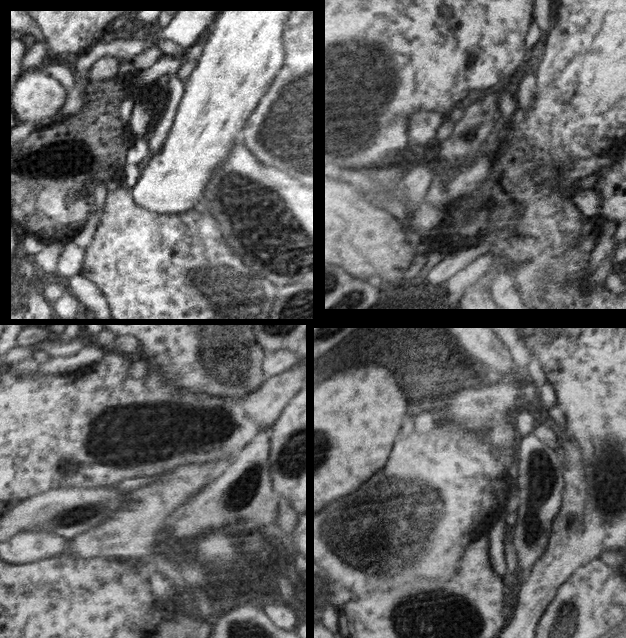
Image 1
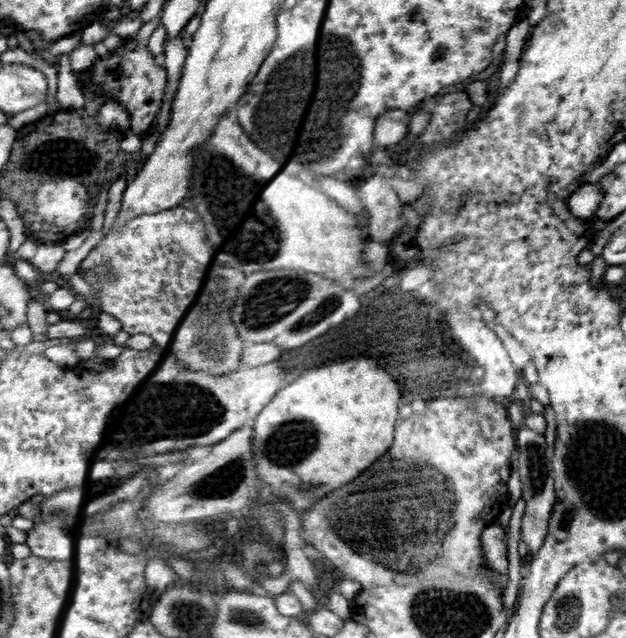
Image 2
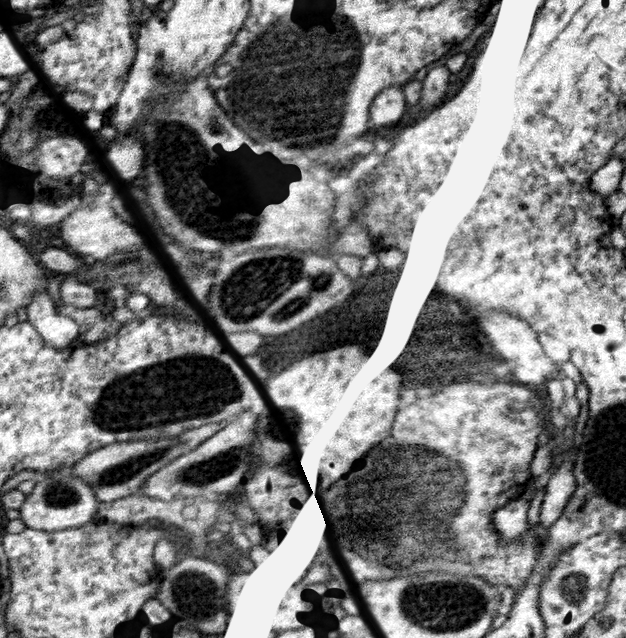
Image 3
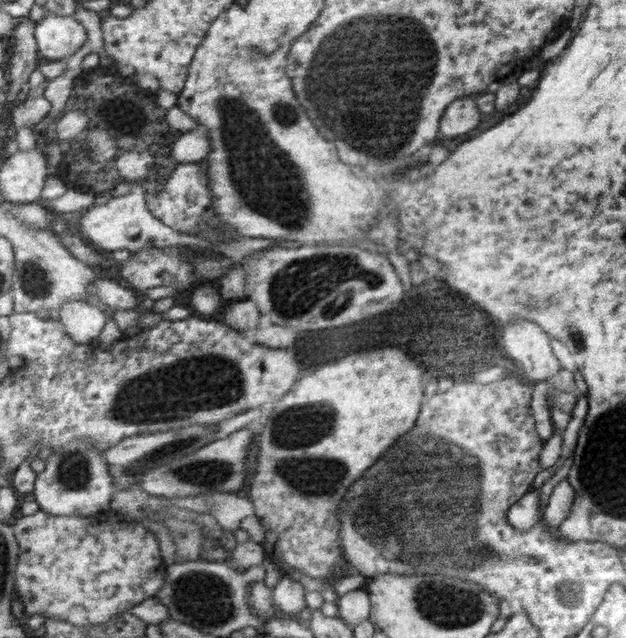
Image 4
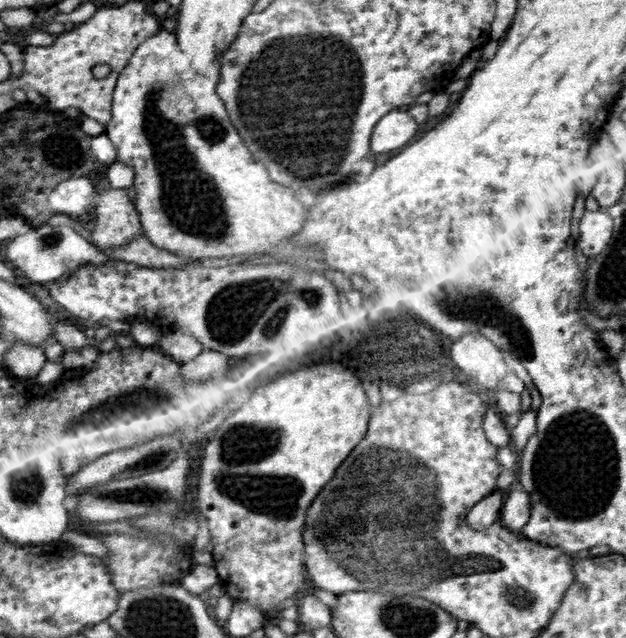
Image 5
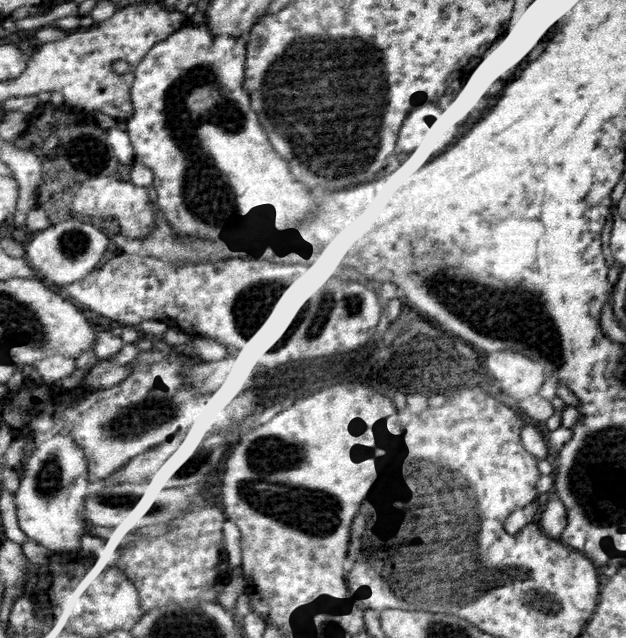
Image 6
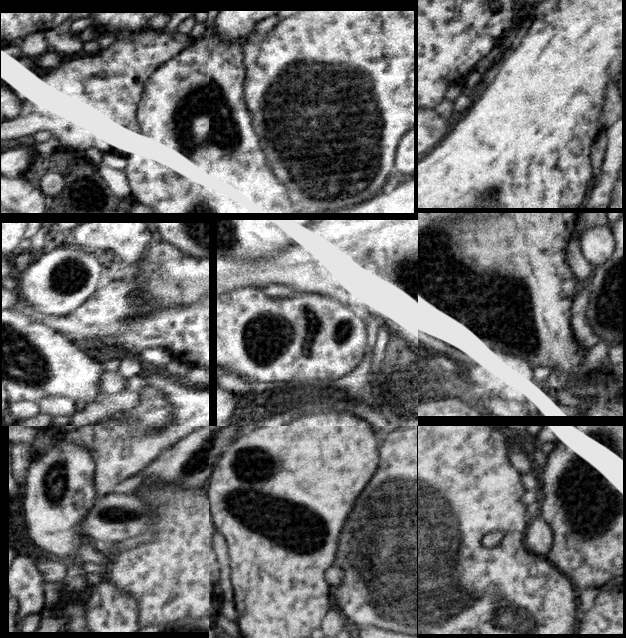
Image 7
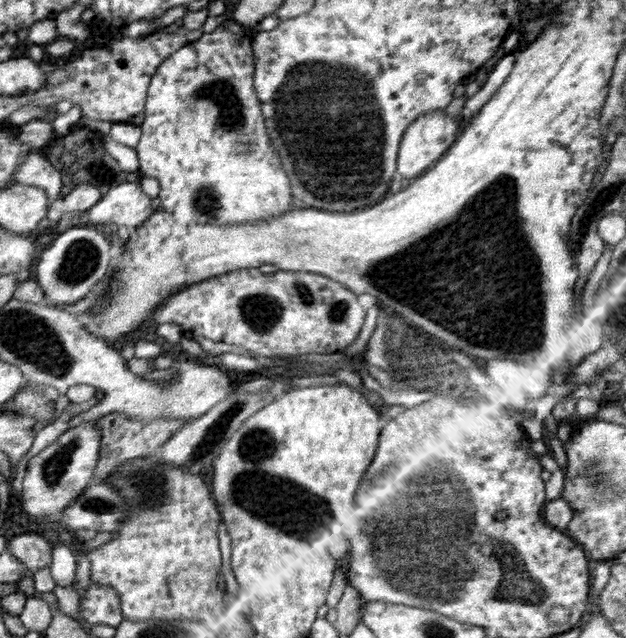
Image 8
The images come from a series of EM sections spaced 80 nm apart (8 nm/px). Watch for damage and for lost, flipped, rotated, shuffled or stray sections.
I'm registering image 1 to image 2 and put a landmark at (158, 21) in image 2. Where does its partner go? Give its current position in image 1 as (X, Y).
(168, 34)

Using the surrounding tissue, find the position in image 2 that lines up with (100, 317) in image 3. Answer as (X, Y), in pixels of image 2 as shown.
(103, 351)

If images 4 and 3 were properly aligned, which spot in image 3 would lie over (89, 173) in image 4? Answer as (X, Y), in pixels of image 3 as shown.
(54, 180)

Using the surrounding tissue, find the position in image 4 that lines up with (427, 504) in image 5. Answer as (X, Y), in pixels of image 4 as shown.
(473, 494)

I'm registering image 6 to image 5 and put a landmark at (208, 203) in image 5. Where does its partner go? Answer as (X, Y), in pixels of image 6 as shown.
(230, 199)

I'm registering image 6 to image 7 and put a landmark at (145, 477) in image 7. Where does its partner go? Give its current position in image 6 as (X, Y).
(138, 464)

